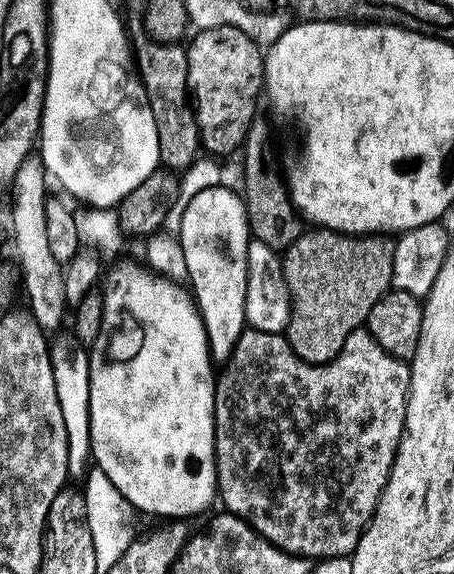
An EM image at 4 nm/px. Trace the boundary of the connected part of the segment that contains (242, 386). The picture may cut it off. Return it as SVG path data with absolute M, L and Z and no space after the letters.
M246 327L239 334L223 369L215 382L215 391L219 394L265 394L269 376L279 374L279 382L283 376L295 376L295 380L299 378L299 388L293 388L291 382L291 426L297 434L307 432L307 438L321 440L325 452L215 452L219 500L221 498L232 515L244 520L263 539L293 556L328 558L352 554L387 486L397 447L405 432L409 364L387 354L387 350L383 350L383 346L379 346L379 342L375 342L375 338L364 327L356 328L347 338L341 353L326 364L303 362L303 358L291 350L288 339L282 333L267 334L263 330Z

